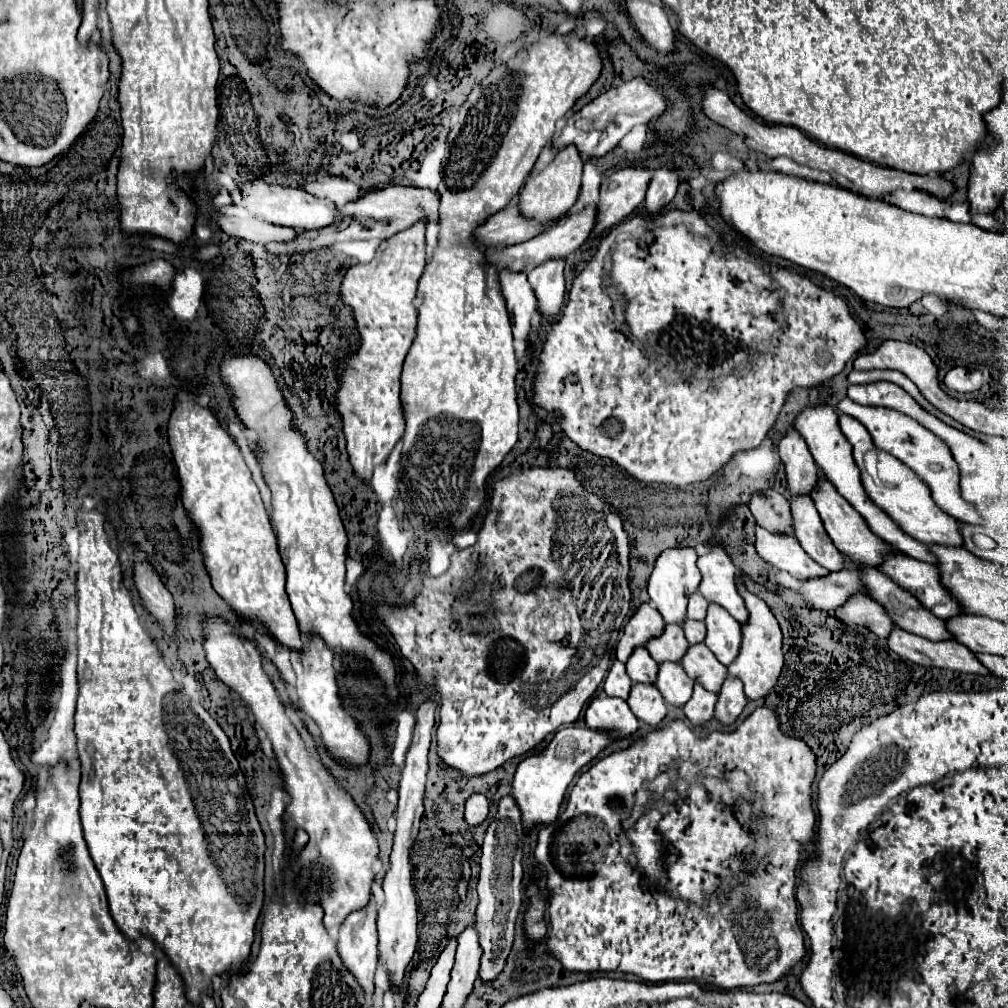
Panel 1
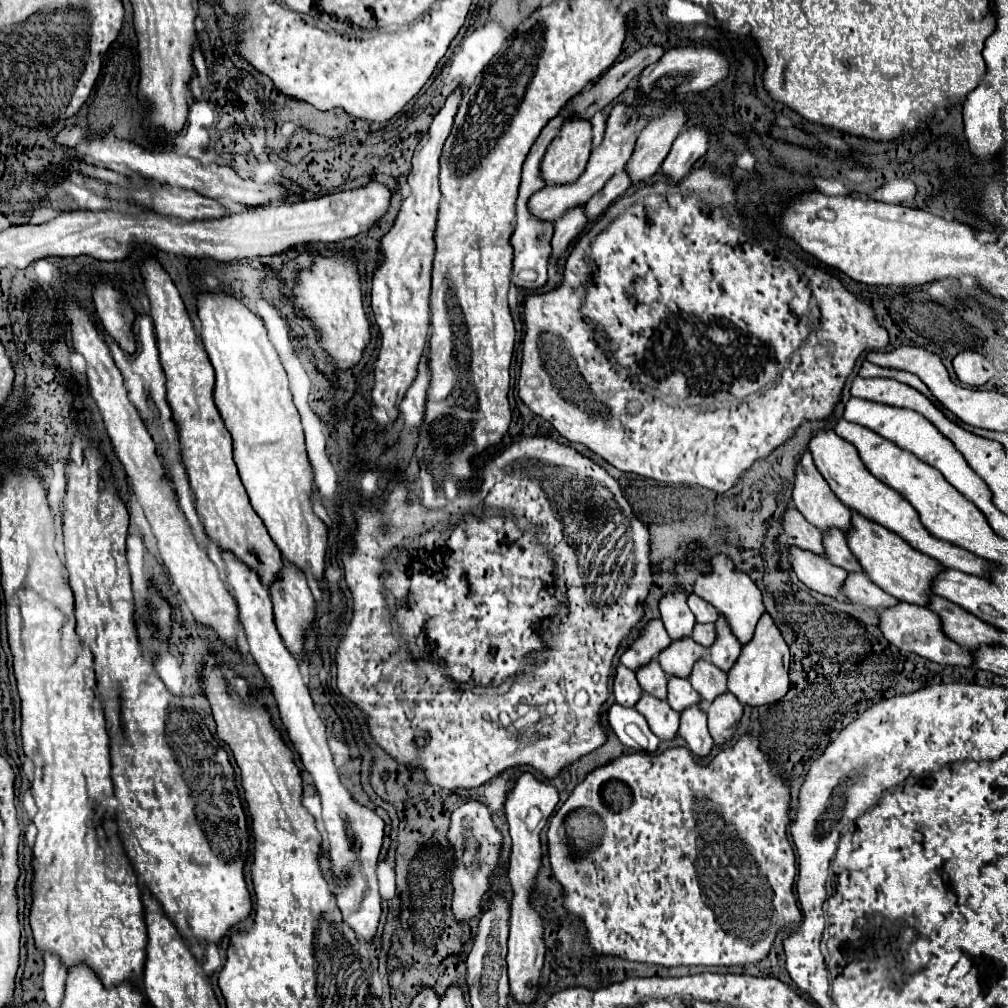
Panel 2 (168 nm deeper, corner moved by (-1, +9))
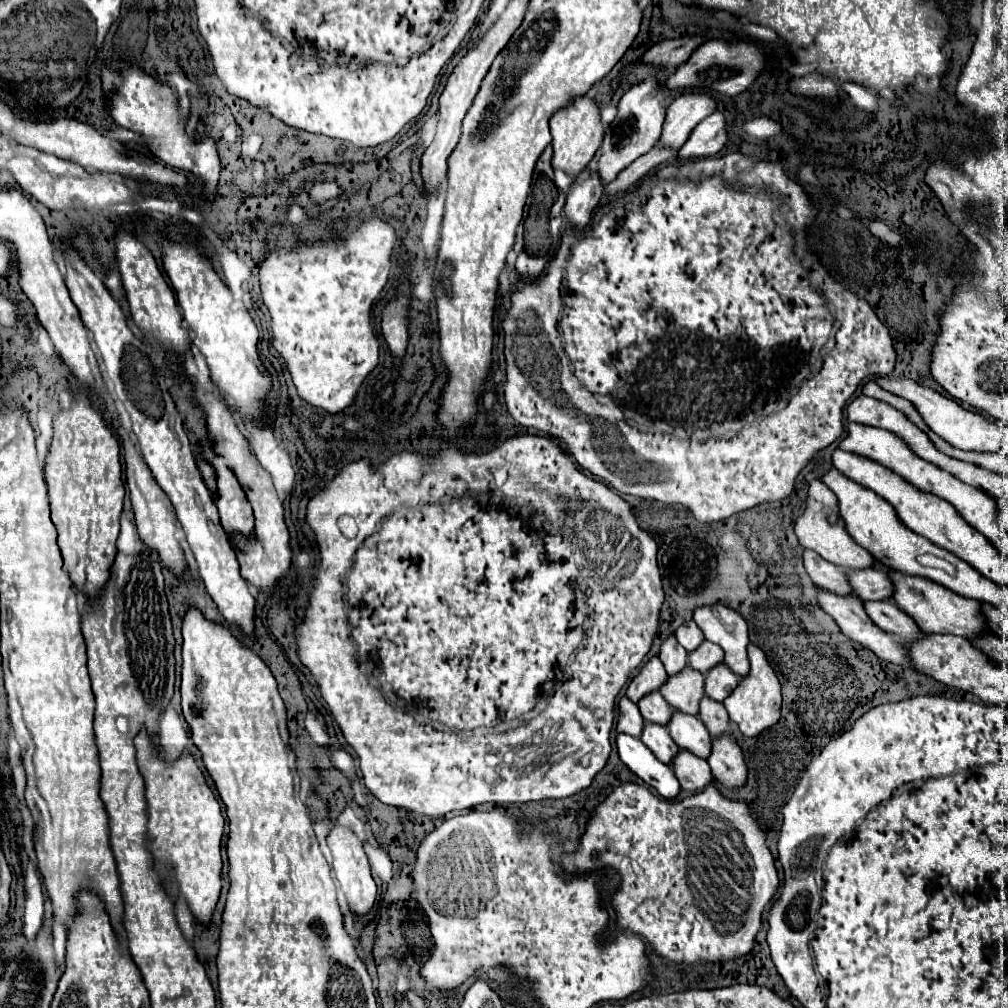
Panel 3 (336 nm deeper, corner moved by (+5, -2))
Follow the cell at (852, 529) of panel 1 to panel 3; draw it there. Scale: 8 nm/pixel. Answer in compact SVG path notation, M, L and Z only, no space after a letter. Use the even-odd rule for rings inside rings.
M879 559L873 561L873 569L885 571L889 579L893 581L893 595L891 599L895 601L901 611L905 611L917 627L921 627L923 633L951 633L951 635L961 635L965 639L971 639L983 631L987 631L985 621L981 617L981 603L975 599L965 599L949 589L945 589L939 583L933 583L931 579L923 579L917 575L905 575L901 571L885 567L885 563L879 563Z

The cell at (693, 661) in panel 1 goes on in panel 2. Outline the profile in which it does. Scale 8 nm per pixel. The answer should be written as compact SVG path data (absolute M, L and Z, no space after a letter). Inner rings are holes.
M699 660L695 664L689 682L705 702L713 702L719 694L727 692L727 674L723 674L709 660Z

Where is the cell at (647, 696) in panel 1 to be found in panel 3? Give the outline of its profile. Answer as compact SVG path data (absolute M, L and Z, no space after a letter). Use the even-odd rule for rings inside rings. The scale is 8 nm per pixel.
M645 723L643 733L641 733L641 741L655 753L655 757L663 763L671 763L673 755L677 755L679 747L673 743L669 731L663 725L657 723Z

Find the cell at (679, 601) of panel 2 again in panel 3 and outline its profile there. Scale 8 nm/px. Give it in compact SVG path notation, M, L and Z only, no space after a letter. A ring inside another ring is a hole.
M669 635L667 639L663 639L659 657L665 665L667 675L675 675L677 671L681 671L687 665L687 651L685 651L685 647L681 647L681 643L677 641L675 635Z

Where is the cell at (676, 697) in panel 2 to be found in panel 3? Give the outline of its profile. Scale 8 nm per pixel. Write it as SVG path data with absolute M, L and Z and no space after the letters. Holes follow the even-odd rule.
M675 709L669 723L667 723L667 731L671 733L673 741L681 749L693 751L697 757L707 759L711 735L699 717L687 715L687 713L681 713Z

